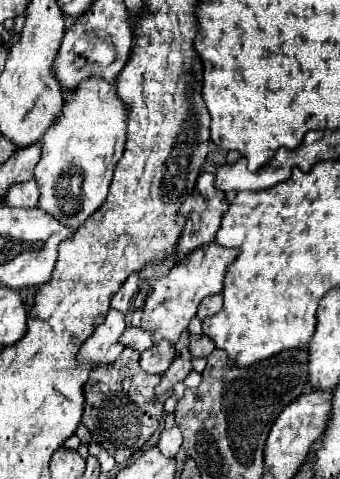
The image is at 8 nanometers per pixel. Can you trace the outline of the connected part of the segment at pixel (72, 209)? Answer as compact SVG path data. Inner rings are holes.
M88 77L74 91L70 91L56 121L48 127L46 135L42 137L42 157L34 169L34 177L40 187L40 207L44 211L50 211L50 215L54 215L72 229L82 225L94 211L98 211L100 205L106 201L114 167L124 155L126 125L128 107L118 97L114 83L108 83L102 77Z

